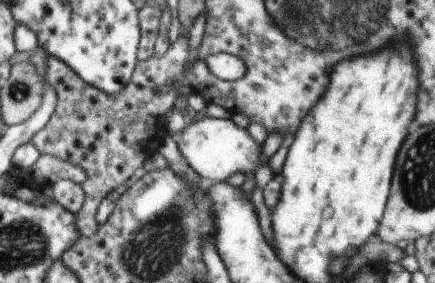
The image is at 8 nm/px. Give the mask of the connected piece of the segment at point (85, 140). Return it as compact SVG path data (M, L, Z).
M181 29L180 35L170 43L161 57L148 57L147 60L136 64L132 73L132 81L126 89L121 89L113 95L105 94L95 86L88 85L65 62L59 58L48 56L45 59L43 77L52 86L56 94L55 107L49 115L48 121L34 132L30 141L39 154L57 157L65 162L73 163L85 173L84 181L79 184L82 191L82 207L75 213L75 225L80 236L92 236L98 229L95 221L96 206L104 199L109 191L124 185L124 181L132 181L136 177L136 169L144 165L155 151L156 141L163 131L164 117L176 109L176 101L185 96L184 69L193 59L189 56L189 38L191 33Z

